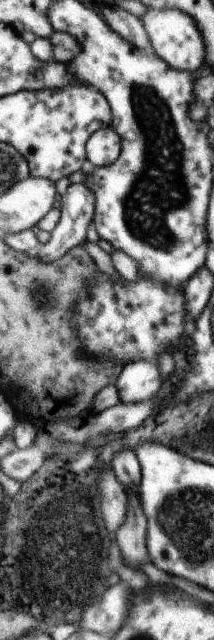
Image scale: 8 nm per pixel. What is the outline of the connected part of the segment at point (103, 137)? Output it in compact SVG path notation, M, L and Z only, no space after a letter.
M111 126L95 131L86 142L86 162L96 168L108 167L121 152L121 139Z

